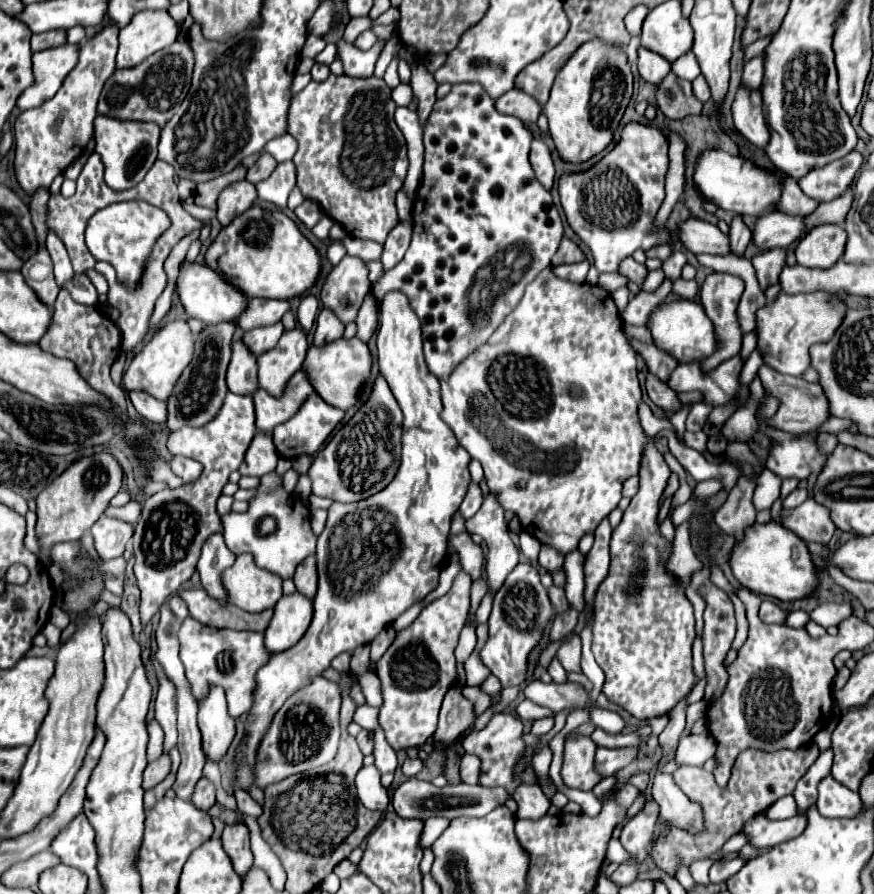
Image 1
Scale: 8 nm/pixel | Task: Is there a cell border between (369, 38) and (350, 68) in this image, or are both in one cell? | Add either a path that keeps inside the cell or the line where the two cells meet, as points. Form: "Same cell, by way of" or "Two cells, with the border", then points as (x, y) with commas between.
Two cells, with the border (354, 43), (358, 48), (360, 48), (360, 50), (369, 50), (370, 48), (373, 48), (381, 39)

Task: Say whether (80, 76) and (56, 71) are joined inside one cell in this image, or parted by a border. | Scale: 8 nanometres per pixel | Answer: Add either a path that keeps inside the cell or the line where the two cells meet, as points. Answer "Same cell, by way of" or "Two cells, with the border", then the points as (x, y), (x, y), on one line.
Two cells, with the border (22, 111), (42, 106), (46, 100), (50, 100), (50, 98), (56, 95), (56, 92), (62, 87), (66, 76), (78, 65), (81, 44)

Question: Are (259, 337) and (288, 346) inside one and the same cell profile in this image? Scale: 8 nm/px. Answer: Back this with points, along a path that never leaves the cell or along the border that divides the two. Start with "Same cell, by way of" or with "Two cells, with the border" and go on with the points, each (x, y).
Two cells, with the border (257, 357), (268, 350), (273, 350), (278, 345), (285, 331)

